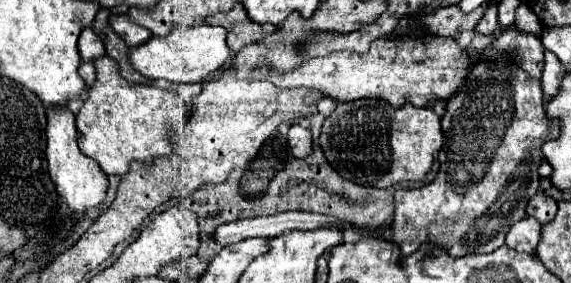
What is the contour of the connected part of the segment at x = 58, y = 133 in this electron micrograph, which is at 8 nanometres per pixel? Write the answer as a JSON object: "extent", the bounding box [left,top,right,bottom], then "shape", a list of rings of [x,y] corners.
{"extent":[47,109,107,213],"shape":[[[49,109],[49,123],[47,123],[47,163],[49,163],[49,175],[55,183],[55,189],[63,203],[71,211],[89,213],[91,209],[99,207],[105,201],[107,193],[107,177],[101,173],[99,165],[85,157],[77,147],[77,127],[75,127],[75,115],[69,109]]]}

